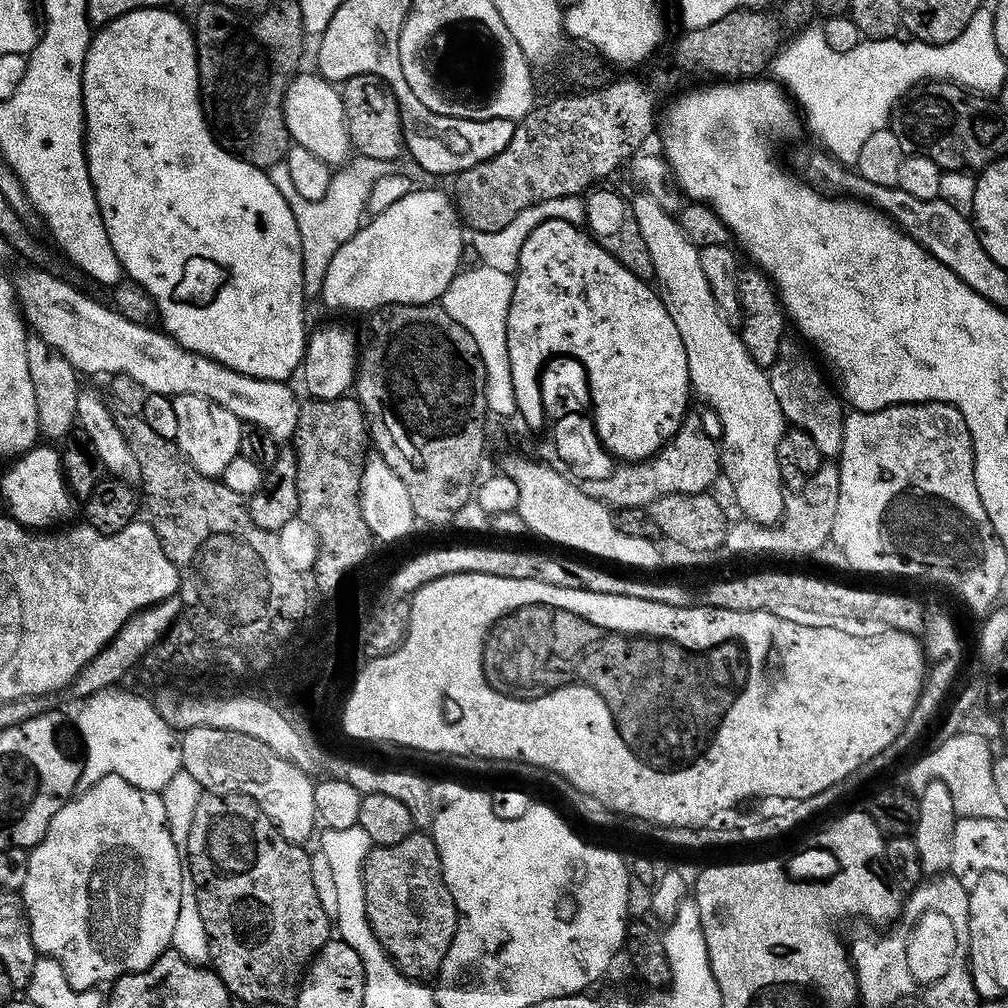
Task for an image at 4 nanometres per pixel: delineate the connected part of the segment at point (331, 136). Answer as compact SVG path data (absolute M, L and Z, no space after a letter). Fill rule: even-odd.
M315 71L303 72L289 80L288 89L282 94L284 121L291 143L306 146L306 150L318 154L318 158L330 166L343 165L349 159L348 152L351 153L353 147L348 137L344 107L337 85Z

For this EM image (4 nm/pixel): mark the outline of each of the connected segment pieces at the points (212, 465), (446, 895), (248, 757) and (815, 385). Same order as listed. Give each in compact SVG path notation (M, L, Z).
M182 394L181 396L171 397L174 406L174 415L178 418L178 434L175 441L180 447L180 453L187 458L191 464L201 472L203 476L213 478L223 477L226 466L234 462L236 456L242 452L242 421L230 410L226 410L220 404L210 402L210 398L202 398L198 394Z
M413 830L409 836L402 838L402 842L394 842L394 846L373 847L371 852L368 853L368 857L364 860L364 884L366 918L369 920L370 928L374 932L374 938L382 945L384 953L395 962L396 969L413 982L428 982L439 976L442 962L450 950L450 942L454 942L456 923L460 914L456 911L456 903L446 886L446 878L442 874L442 862L438 854L438 846L432 841L431 835L425 834L420 830Z
M194 728L183 733L180 741L180 749L182 750L182 762L184 763L183 771L188 772L194 778L198 778L201 789L205 793L210 792L238 792L242 796L250 797L261 810L266 813L274 822L276 829L282 834L282 838L286 838L291 844L299 844L301 846L307 845L307 840L311 838L312 831L313 836L318 828L318 821L316 819L316 811L314 810L314 790L316 789L313 777L308 777L309 773L303 768L299 768L296 764L293 764L291 760L282 758L274 750L270 750L270 746L266 742L258 742L258 738L252 738L248 734L235 733L234 730L226 729L214 729L214 728Z
M785 338L768 373L771 390L778 400L785 421L810 434L824 458L839 457L846 410L841 397L834 388L832 390L828 386L811 356L791 338Z

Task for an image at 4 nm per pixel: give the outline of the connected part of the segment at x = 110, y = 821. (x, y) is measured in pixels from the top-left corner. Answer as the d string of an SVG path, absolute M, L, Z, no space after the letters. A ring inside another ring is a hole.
M107 776L94 786L90 786L85 792L73 795L50 818L50 826L35 848L29 851L30 870L26 877L26 886L22 893L24 912L28 916L30 934L34 938L34 946L40 956L49 956L62 966L64 976L70 982L70 986L81 990L96 990L105 984L111 985L121 978L130 975L131 972L146 970L155 962L163 952L169 951L174 934L174 921L178 918L178 906L186 894L186 864L182 859L182 850L174 846L174 838L170 836L170 826L166 820L166 806L162 806L162 798L158 792L142 790L134 786L126 778L121 776Z

